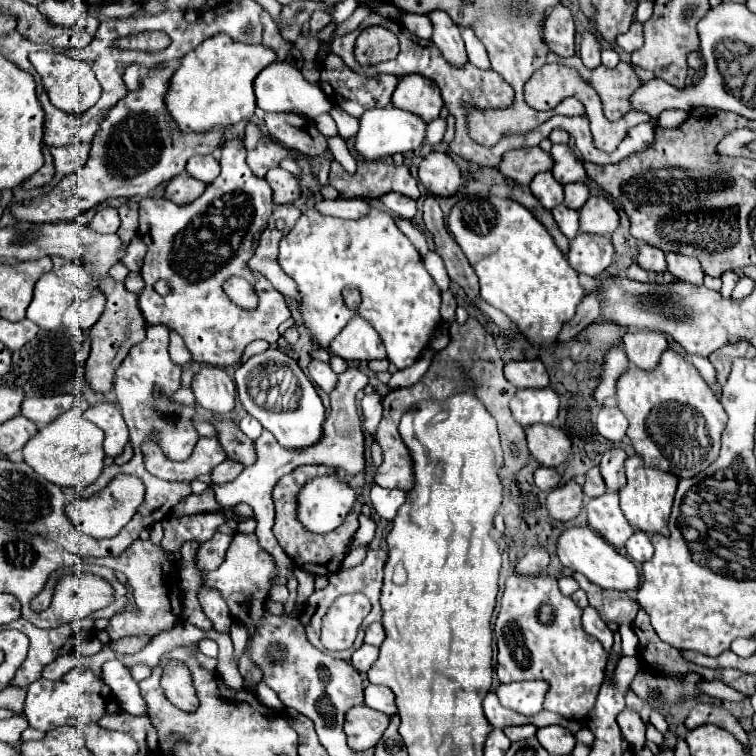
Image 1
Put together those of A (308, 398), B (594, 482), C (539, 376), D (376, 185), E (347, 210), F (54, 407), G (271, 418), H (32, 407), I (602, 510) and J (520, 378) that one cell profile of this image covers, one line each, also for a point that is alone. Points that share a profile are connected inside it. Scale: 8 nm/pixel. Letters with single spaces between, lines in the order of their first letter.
A G
B
C J
D
E
F H
I

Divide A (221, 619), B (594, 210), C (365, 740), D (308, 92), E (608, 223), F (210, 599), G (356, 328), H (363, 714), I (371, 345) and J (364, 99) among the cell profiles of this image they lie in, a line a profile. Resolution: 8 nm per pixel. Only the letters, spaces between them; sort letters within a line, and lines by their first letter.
A F
B E
C H
D
G I
J

